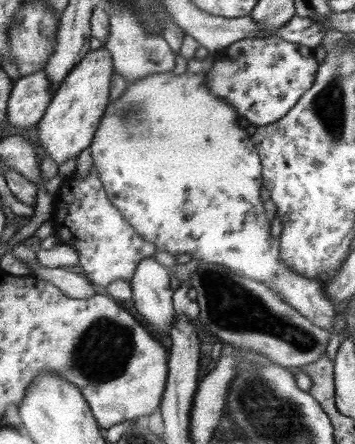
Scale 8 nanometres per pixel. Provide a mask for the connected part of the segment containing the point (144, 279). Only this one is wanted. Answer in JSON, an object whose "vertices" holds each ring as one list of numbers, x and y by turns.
{"vertices":[[153,257,143,258,129,281,137,312,153,330,168,336,176,312,170,287,170,271]]}

